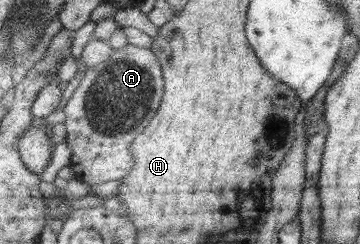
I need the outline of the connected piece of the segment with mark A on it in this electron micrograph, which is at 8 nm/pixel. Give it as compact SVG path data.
M129 44L117 49L109 61L89 66L72 98L67 102L68 121L67 143L73 149L72 168L77 172L77 179L88 184L99 185L106 181L122 180L137 165L134 142L151 126L155 113L159 110L164 93L162 69L152 48Z

